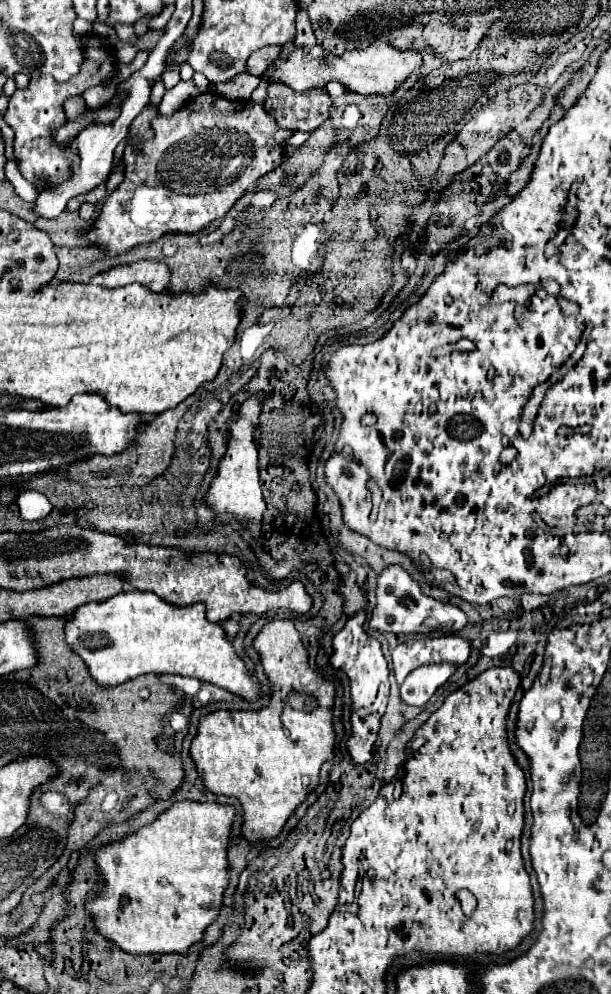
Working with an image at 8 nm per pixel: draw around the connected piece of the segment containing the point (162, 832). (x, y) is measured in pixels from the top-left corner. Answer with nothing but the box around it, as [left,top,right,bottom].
[86,800,236,956]

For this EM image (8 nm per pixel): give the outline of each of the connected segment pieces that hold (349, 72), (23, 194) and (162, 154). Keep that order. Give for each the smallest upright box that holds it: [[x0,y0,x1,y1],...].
[[262,40,422,96],[6,160,38,202],[86,92,294,256]]

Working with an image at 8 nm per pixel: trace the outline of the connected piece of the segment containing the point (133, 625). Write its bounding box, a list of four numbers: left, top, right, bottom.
[66,590,262,702]

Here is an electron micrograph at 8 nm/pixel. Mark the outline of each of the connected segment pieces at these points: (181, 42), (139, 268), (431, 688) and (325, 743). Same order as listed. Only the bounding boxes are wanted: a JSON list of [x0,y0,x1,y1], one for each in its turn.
[[164,36,192,68],[100,260,170,290],[400,662,458,706],[190,620,336,842]]

